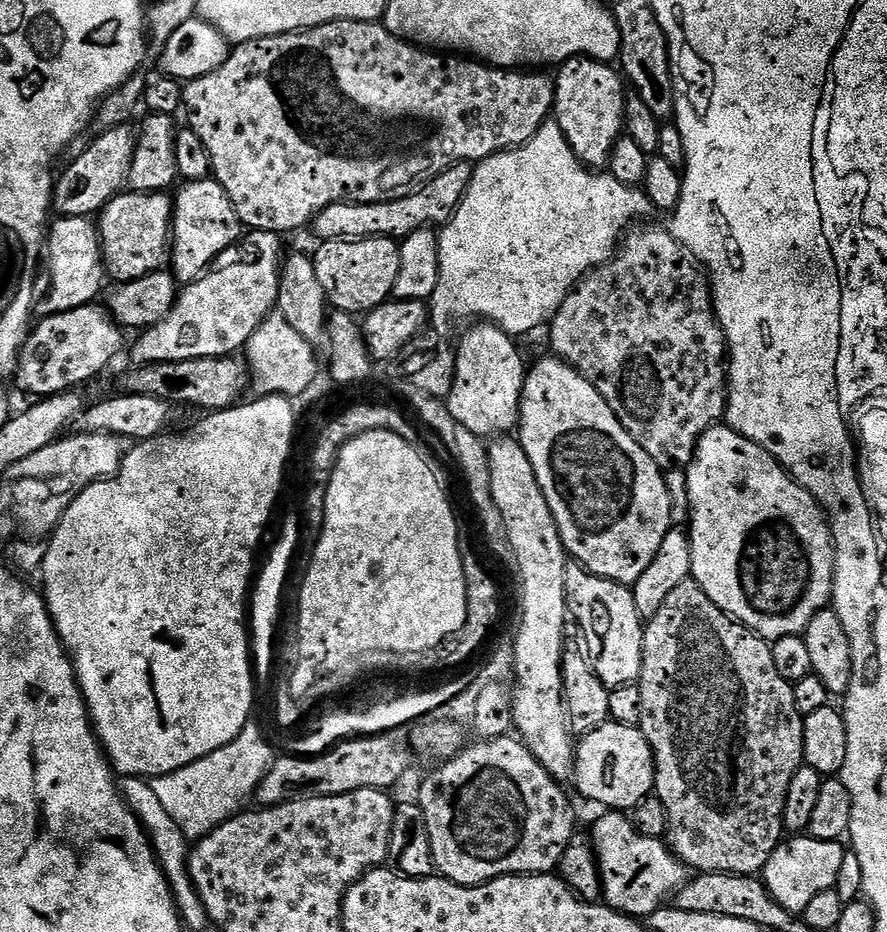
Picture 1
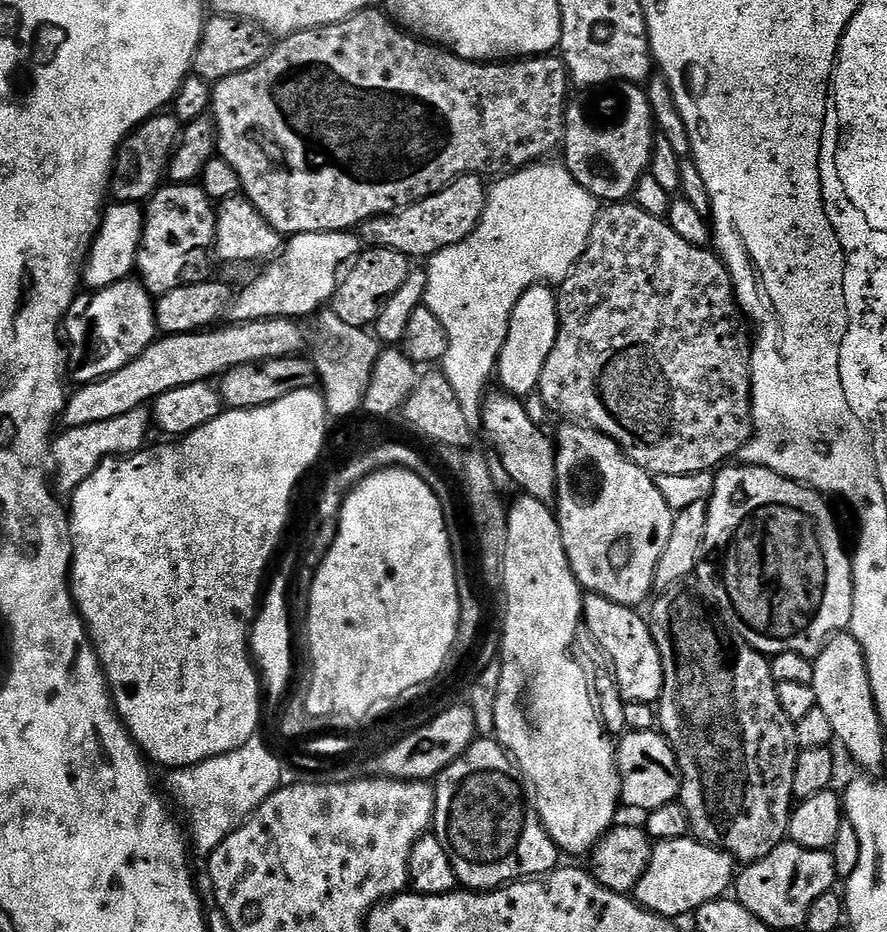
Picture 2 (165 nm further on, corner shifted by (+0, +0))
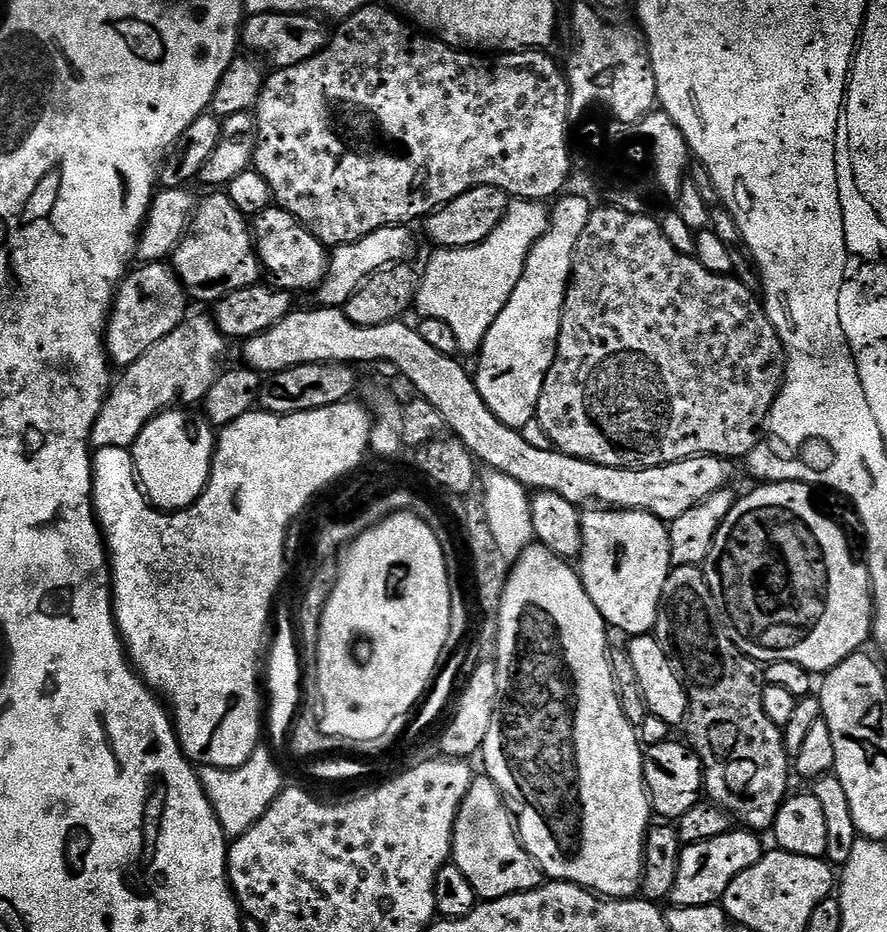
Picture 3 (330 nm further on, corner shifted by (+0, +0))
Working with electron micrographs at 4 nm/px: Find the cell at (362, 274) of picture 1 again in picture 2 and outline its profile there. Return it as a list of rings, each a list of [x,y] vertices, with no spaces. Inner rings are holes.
[[[375,246],[361,251],[360,255],[345,267],[336,293],[332,295],[330,310],[338,314],[338,318],[342,318],[346,326],[367,329],[375,325],[384,305],[406,282],[409,269],[409,257],[403,256],[400,252]]]

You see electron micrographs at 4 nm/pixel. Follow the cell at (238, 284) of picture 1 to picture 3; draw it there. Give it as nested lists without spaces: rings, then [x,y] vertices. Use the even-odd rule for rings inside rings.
[[[397,226],[395,228],[383,228],[374,230],[374,234],[366,234],[353,244],[338,244],[331,249],[328,261],[328,273],[321,282],[320,287],[315,289],[319,303],[326,308],[343,309],[344,303],[352,297],[354,290],[366,282],[378,270],[388,267],[390,264],[406,264],[415,261],[416,236],[413,229],[408,226]]]

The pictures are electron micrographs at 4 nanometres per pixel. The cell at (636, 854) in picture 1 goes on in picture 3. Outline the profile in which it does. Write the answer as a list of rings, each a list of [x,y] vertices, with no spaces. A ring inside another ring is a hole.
[[[733,830],[718,838],[710,838],[710,842],[683,845],[680,849],[678,878],[672,887],[671,903],[677,908],[689,908],[710,906],[723,901],[730,882],[734,882],[738,874],[750,870],[750,866],[764,857],[766,845],[756,836],[759,835],[752,830]]]

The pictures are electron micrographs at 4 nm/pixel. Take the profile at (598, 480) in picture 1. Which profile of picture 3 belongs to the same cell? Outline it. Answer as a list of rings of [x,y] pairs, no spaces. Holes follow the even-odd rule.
[[[592,510],[583,517],[584,546],[578,557],[580,581],[584,583],[586,594],[594,602],[594,606],[602,614],[605,625],[609,629],[617,628],[625,632],[625,637],[647,636],[656,627],[662,590],[666,586],[666,578],[672,571],[672,555],[670,554],[669,525],[649,512],[629,512],[627,510]]]

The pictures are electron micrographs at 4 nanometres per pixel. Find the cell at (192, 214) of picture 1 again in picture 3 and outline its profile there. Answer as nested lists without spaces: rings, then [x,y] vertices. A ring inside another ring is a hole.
[[[273,206],[266,209],[265,212],[259,212],[251,221],[250,227],[256,242],[256,254],[260,257],[263,271],[275,287],[284,288],[287,292],[293,294],[308,291],[308,293],[311,293],[320,287],[328,273],[330,252],[325,244],[301,220],[294,218],[294,214],[290,214],[285,208]]]

